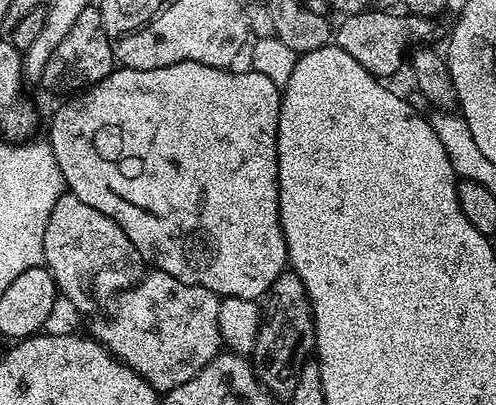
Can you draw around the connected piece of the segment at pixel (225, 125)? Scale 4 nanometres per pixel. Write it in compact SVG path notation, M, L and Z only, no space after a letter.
M183 61L175 65L163 65L163 69L131 69L130 67L118 66L110 75L103 77L103 81L99 81L95 86L74 94L62 102L65 104L54 113L53 120L49 123L47 141L55 153L55 161L59 161L59 169L65 178L68 194L74 195L86 205L91 205L91 209L99 209L99 213L111 217L111 221L115 221L119 225L119 229L123 229L123 233L127 233L127 241L131 241L131 245L135 245L135 249L141 254L141 258L145 260L150 268L167 273L187 285L199 285L203 289L211 289L211 293L215 293L219 297L226 299L239 297L240 299L257 301L264 295L265 290L271 285L271 281L275 281L275 277L279 277L279 273L286 270L287 267L285 238L283 237L281 218L279 217L279 165L277 164L277 130L279 129L282 88L277 87L275 81L271 81L271 77L263 77L263 73L259 73L258 71L252 69L246 69L246 71L233 70L237 69L212 67L211 65L203 65L195 61Z

